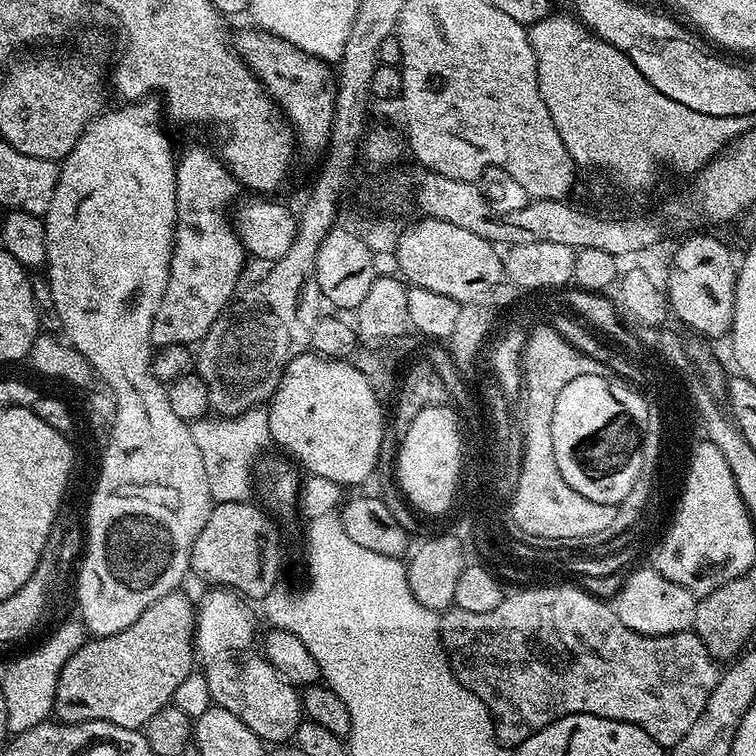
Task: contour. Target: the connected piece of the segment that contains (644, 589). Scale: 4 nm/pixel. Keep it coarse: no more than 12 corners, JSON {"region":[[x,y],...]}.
{"region":[[650,567],[626,578],[618,618],[644,636],[691,629],[697,597]]}

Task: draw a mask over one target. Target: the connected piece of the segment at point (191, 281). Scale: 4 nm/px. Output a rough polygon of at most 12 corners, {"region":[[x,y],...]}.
{"region":[[176,161],[176,240],[152,343],[199,345],[233,303],[240,181]]}

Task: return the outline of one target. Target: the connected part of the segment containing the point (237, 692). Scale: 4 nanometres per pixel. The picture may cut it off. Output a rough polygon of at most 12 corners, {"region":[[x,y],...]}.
{"region":[[231,589],[196,606],[194,654],[211,701],[265,743],[304,719],[297,687],[260,651]]}

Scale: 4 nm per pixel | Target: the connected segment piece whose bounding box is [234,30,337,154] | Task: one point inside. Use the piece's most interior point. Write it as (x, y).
(304, 88)

